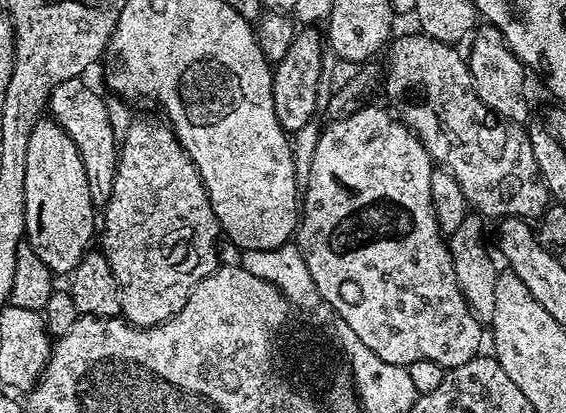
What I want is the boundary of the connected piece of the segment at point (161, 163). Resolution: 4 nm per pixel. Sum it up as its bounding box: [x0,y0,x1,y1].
[99,116,222,328]

